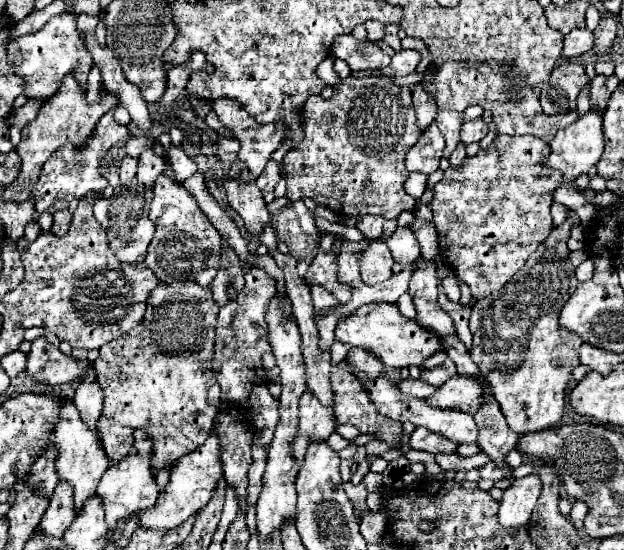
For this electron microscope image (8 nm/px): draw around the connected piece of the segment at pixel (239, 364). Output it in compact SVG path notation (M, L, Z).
M252 268L244 278L246 278L246 286L242 292L238 292L238 298L220 308L212 372L222 388L222 400L240 402L240 410L248 412L246 420L252 422L252 428L256 432L264 432L260 440L264 440L264 446L268 448L272 440L272 432L278 422L280 402L268 392L266 386L268 376L266 370L262 368L262 354L270 352L264 312L272 296L276 294L276 280L268 276L262 268Z

